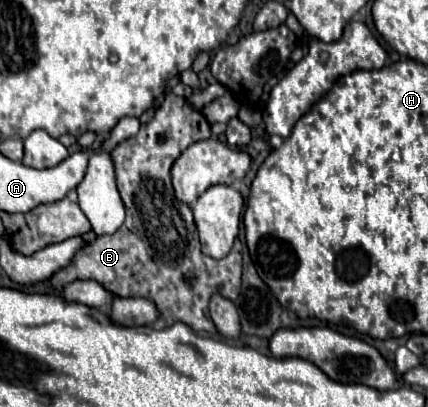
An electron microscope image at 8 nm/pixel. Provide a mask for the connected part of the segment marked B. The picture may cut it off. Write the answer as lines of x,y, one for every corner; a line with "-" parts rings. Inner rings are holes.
168,93
164,103
156,109
154,119
110,151
116,167
118,191
126,205
124,225
114,235
100,235
94,243
86,243
66,269
48,279
48,285
62,289
76,279
92,279
116,297
150,299
158,307
166,327
184,321
196,333
206,331
214,335
216,327
210,319
208,303
214,293
230,301
238,297
242,245
236,239
224,261
206,257
200,251
192,209
176,199
170,177
170,169
180,153
192,143
210,137
212,131
206,117
198,109
192,109
186,99
-
162,135
166,137
164,141
160,139

